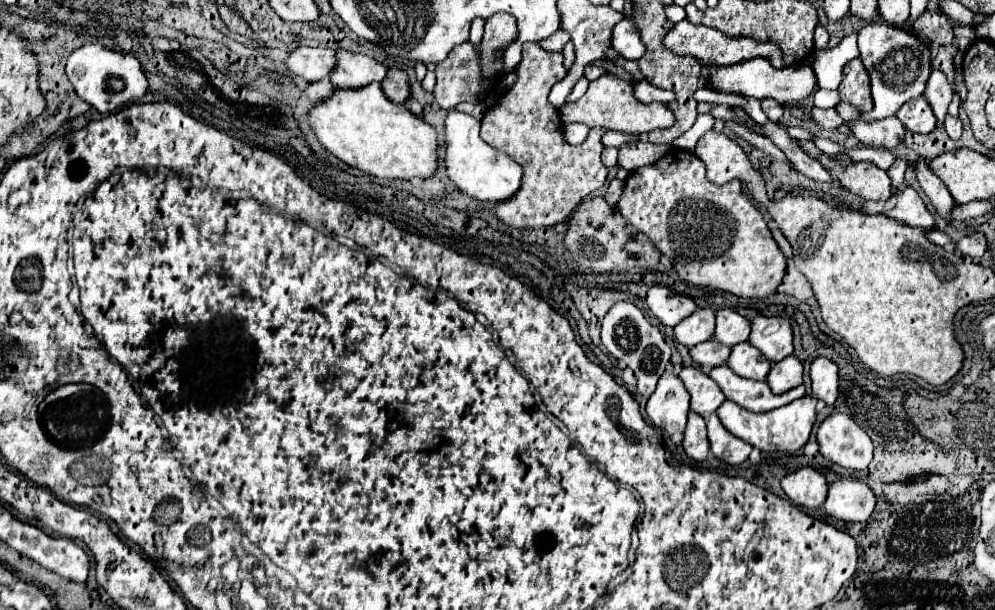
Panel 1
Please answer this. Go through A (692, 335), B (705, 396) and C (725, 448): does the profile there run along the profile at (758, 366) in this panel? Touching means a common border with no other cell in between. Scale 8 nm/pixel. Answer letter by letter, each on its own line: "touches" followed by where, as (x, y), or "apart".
A: apart
B: apart
C: apart

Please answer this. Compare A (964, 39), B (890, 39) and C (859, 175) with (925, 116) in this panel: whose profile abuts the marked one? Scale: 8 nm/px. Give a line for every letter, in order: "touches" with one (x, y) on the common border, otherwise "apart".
A: apart
B: touches (906, 102)
C: apart

